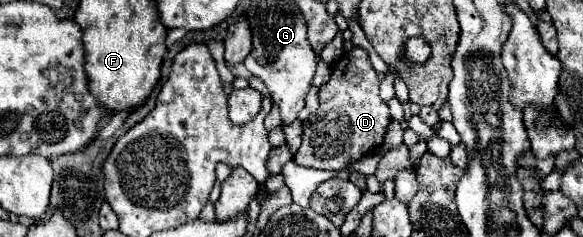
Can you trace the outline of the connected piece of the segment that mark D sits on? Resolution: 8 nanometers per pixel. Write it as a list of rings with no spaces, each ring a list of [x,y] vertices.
[[[360,46],[346,52],[344,58],[332,66],[332,78],[320,88],[318,112],[314,112],[312,116],[308,116],[302,122],[302,130],[304,130],[302,132],[302,146],[298,148],[294,162],[300,166],[308,166],[308,168],[340,172],[342,168],[348,168],[350,164],[354,164],[356,160],[366,156],[370,150],[378,148],[384,140],[388,124],[392,122],[392,116],[388,112],[386,102],[378,94],[378,86],[380,86],[380,80],[378,80],[378,74],[368,60],[368,52],[362,50]]]

